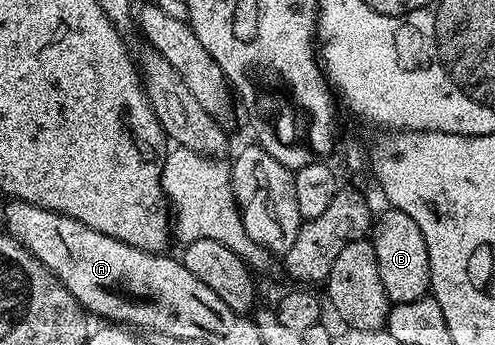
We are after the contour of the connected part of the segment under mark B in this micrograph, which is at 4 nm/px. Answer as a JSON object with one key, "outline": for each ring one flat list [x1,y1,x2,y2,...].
{"outline":[[385,209,385,214,375,219,370,231,370,241,374,248,374,256,378,256,378,273,382,275,382,288,386,288,388,301,392,304,410,304,410,300,418,300,429,293,432,281,430,280,430,264,426,252,426,240,422,236,422,228,406,216,401,210]]}

